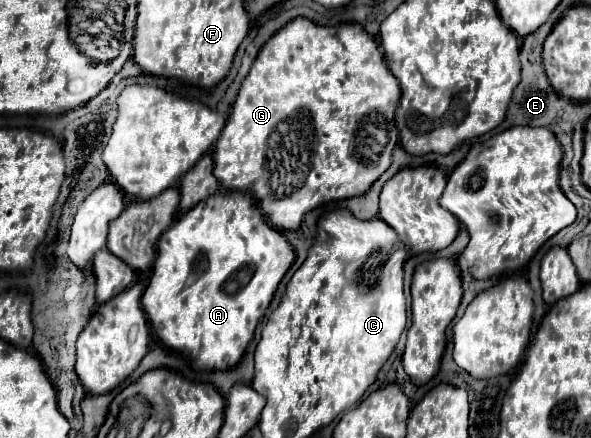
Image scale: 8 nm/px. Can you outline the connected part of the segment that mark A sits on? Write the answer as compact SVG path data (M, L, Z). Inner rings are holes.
M246 192L214 194L182 214L158 240L158 254L150 282L142 294L142 306L156 336L172 350L190 358L194 370L230 370L254 338L256 324L272 302L272 296L294 262L288 240L268 226L262 212Z

